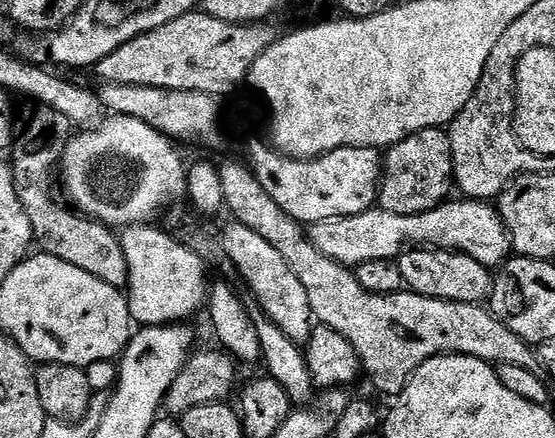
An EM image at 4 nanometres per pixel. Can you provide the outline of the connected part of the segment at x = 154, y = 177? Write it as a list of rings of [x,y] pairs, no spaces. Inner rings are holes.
[[[110,114],[97,127],[79,131],[78,134],[71,140],[67,139],[62,149],[60,184],[64,189],[65,199],[83,216],[101,220],[103,224],[118,230],[136,224],[149,225],[157,221],[157,216],[162,216],[164,210],[177,205],[177,200],[187,195],[187,165],[182,164],[181,154],[174,149],[177,148],[175,141],[163,132],[157,132],[152,126],[140,122],[140,118]]]

